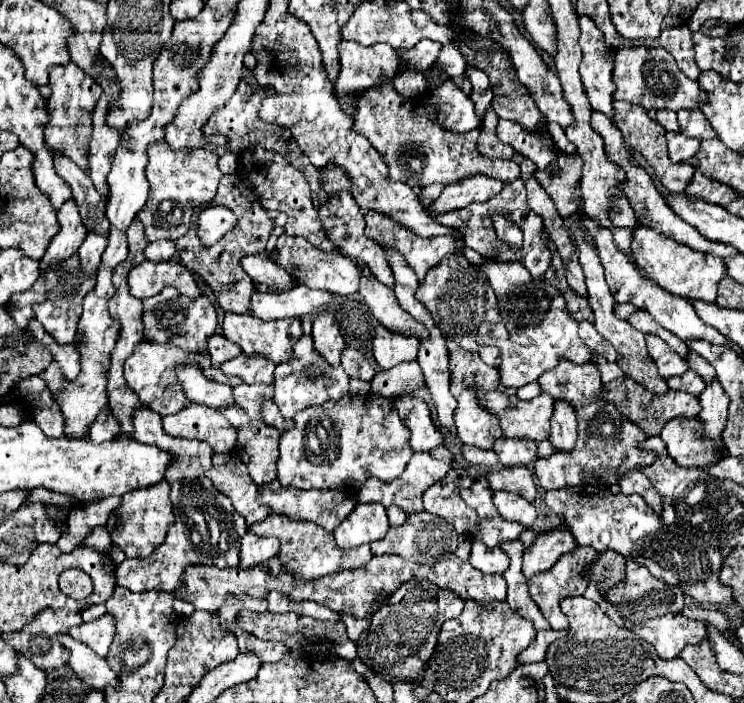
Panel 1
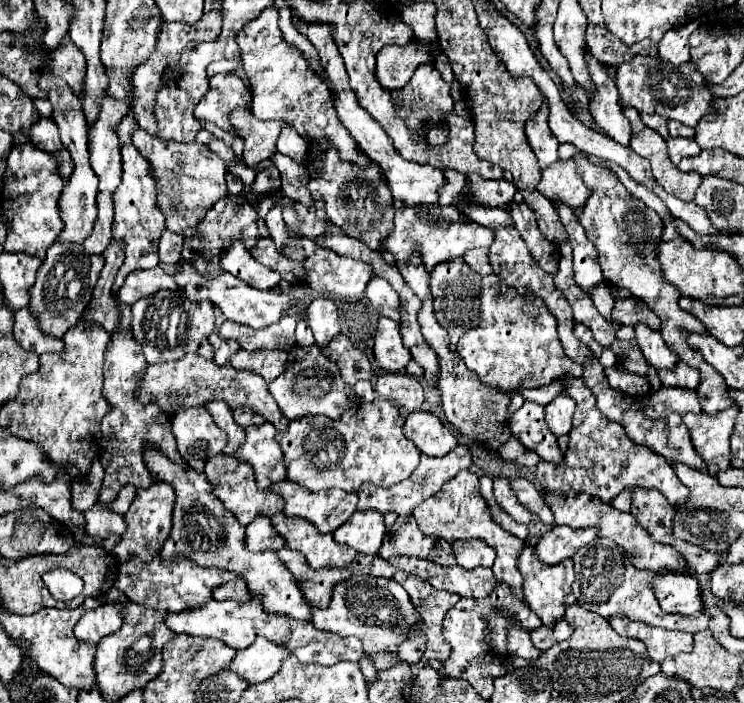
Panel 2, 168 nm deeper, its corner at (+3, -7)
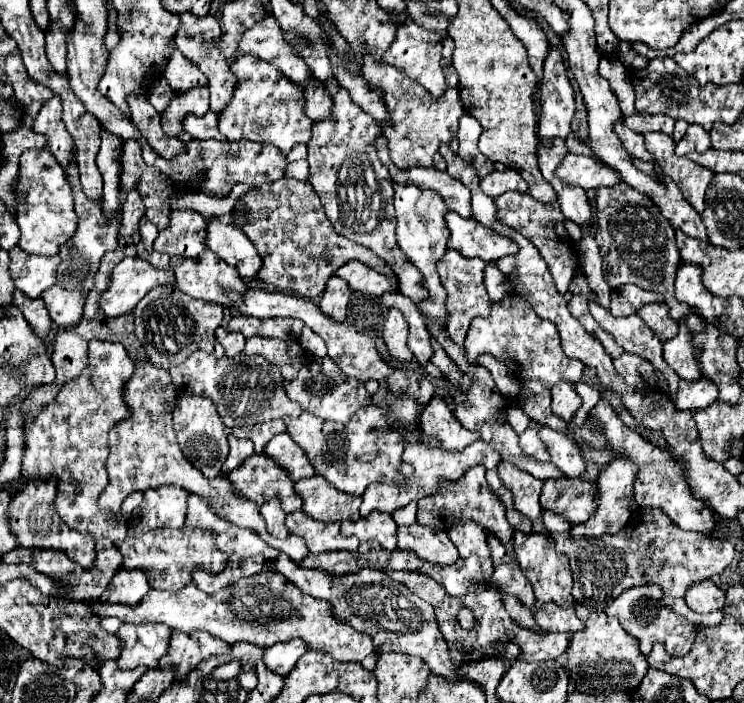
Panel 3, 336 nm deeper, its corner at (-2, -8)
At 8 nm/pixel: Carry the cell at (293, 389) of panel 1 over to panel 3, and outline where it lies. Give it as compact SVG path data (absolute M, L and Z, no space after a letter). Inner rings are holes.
M313 357L309 363L305 363L293 381L285 381L285 391L291 401L297 401L303 411L309 411L325 421L337 421L337 423L347 423L351 415L361 409L371 405L373 397L367 393L363 381L353 381L353 377L345 377L341 369L329 359L319 359Z

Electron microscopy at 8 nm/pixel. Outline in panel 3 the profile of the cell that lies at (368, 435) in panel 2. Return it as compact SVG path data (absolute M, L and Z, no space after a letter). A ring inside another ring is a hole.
M375 403L359 409L347 425L321 421L311 413L301 413L297 419L291 417L289 421L285 421L285 425L293 441L305 449L317 475L327 477L329 483L345 493L363 495L369 483L397 483L405 481L405 477L413 473L413 467L401 461L401 453L405 449L405 435L393 429L395 425L389 411Z

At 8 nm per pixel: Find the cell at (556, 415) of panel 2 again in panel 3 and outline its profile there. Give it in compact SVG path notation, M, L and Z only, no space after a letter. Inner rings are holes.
M561 381L561 383L553 385L551 393L553 393L553 413L565 421L571 421L575 411L581 407L581 397L575 391L573 383Z

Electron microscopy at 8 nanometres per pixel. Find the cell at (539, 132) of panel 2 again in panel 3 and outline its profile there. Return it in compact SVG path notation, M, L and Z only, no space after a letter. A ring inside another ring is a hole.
M551 49L545 59L543 85L541 85L541 121L539 137L545 145L555 137L565 139L571 133L571 119L575 115L575 95L567 79L563 55Z

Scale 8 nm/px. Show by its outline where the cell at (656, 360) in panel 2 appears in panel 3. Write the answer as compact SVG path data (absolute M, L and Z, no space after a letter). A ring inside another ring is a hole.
M657 303L657 305L643 305L639 309L639 315L641 319L657 333L657 337L661 341L667 341L671 337L677 335L677 321L673 321L669 317L669 307L665 303Z

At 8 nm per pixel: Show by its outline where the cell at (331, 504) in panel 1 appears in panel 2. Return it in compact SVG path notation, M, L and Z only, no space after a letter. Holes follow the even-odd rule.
M282 480L280 484L272 484L270 488L274 494L282 496L286 506L284 506L284 514L286 516L300 516L308 522L312 522L318 532L322 534L332 534L336 528L340 528L354 512L356 512L356 504L358 504L358 496L356 494L350 494L350 492L344 492L344 490L320 490L320 492L310 492L290 480Z

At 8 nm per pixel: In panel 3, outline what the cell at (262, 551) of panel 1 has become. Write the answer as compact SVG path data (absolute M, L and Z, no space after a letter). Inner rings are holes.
M277 497L269 499L263 507L261 507L261 515L267 521L267 529L273 537L277 539L285 539L289 537L289 531L285 529L285 511L281 509L281 501Z

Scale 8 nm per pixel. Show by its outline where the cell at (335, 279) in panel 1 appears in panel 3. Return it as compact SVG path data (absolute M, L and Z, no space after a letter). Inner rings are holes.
M349 261L337 269L337 277L345 279L353 291L361 291L367 295L385 295L389 291L399 289L397 275L377 273L375 269L363 265L361 261Z

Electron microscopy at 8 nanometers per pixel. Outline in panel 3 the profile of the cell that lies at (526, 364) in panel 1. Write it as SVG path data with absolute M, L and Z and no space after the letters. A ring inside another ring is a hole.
M517 295L505 297L499 303L493 303L491 315L471 321L471 329L465 337L465 349L471 365L475 365L475 359L481 353L493 353L499 361L503 361L513 375L519 379L539 379L547 387L557 385L557 381L573 381L577 383L583 375L585 365L577 359L565 357L557 329L551 321L545 321L533 313L533 307Z

